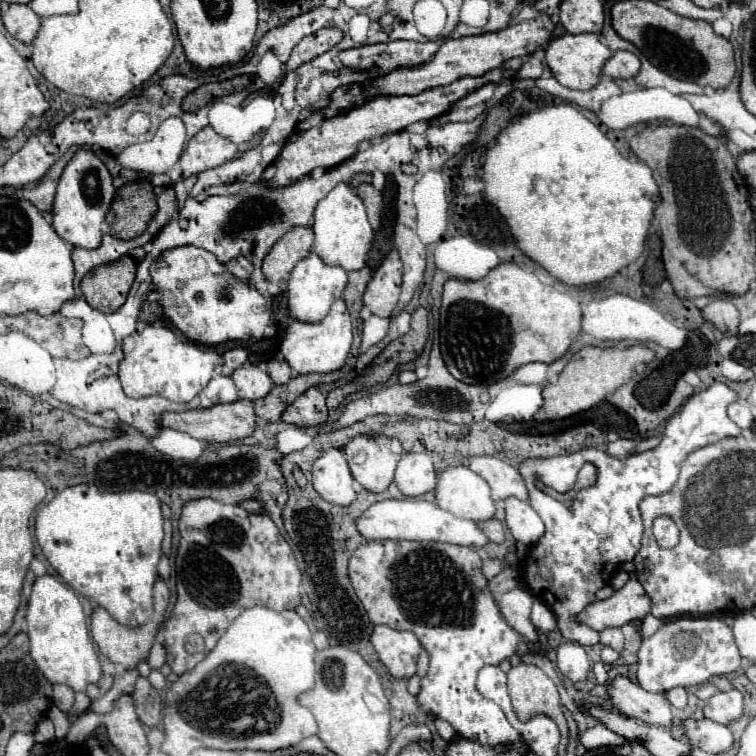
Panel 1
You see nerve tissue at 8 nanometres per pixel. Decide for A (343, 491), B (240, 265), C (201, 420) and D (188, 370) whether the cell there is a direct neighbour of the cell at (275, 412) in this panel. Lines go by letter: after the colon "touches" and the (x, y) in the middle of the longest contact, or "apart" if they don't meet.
A: apart
B: apart
C: touches (255, 411)
D: apart

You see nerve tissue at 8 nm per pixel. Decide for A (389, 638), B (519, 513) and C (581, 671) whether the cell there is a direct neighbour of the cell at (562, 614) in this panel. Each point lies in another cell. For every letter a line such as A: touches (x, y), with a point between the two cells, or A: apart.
A: apart
B: touches (540, 518)
C: touches (575, 641)

